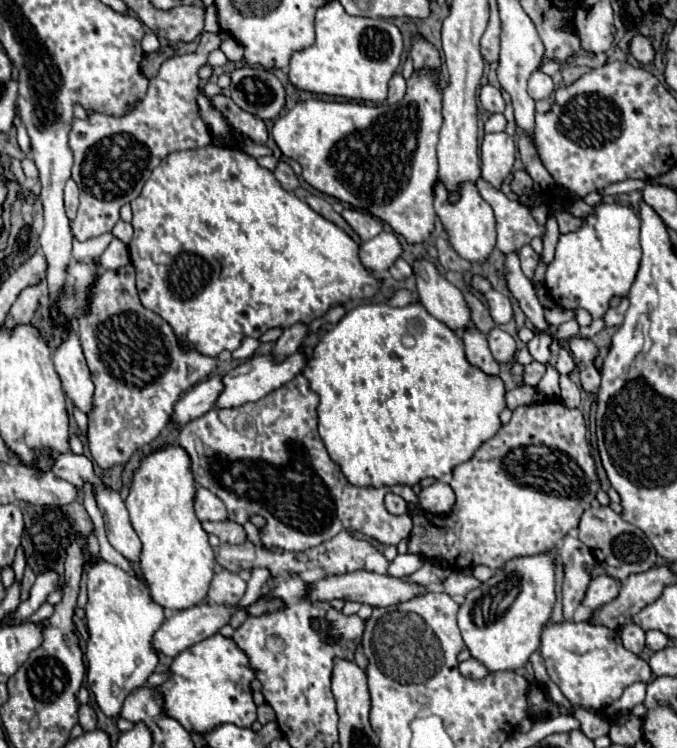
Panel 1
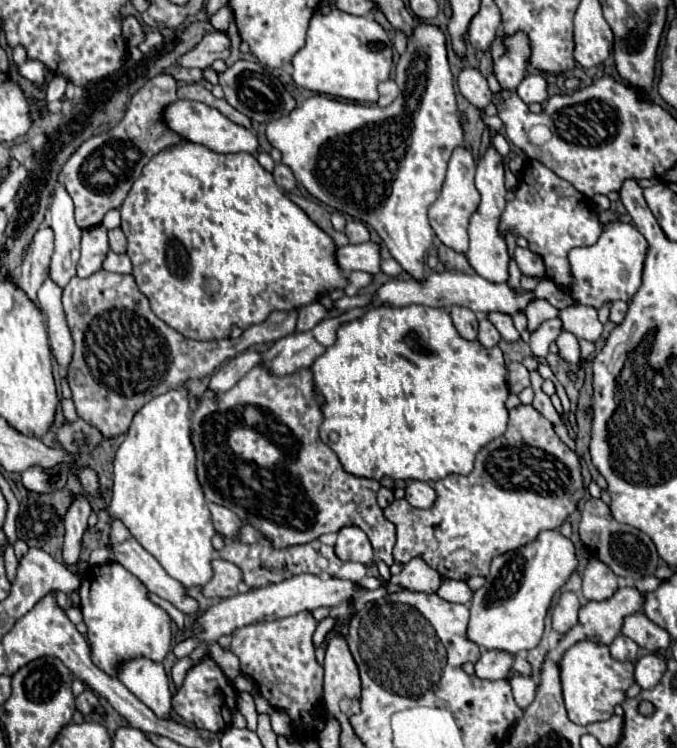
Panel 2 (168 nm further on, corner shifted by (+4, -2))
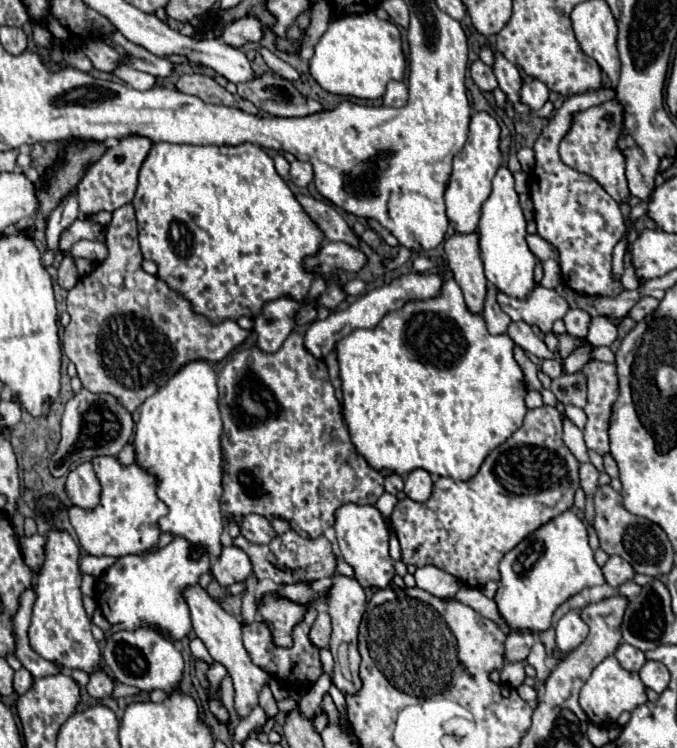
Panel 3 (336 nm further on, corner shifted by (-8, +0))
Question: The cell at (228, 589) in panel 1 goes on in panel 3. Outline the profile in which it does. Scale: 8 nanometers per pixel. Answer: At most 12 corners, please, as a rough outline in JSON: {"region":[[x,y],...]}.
{"region":[[236,546],[224,548],[212,564],[220,586],[244,582],[250,558]]}

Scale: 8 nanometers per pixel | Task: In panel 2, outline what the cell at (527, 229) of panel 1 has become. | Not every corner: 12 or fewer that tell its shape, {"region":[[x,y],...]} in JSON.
{"region":[[532,160],[500,232],[524,236],[570,288],[568,252],[596,244],[598,212]]}

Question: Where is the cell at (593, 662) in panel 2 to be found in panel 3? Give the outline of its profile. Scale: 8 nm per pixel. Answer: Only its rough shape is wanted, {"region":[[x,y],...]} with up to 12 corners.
{"region":[[604,658],[580,690],[596,726],[646,702],[638,672]]}

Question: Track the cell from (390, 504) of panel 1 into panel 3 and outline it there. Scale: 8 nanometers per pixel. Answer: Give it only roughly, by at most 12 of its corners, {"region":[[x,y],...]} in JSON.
{"region":[[398,474],[384,480],[384,488],[390,494],[398,494],[404,488],[404,480]]}

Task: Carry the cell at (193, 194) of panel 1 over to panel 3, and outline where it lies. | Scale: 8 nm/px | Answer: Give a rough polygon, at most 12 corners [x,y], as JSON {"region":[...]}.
{"region":[[158,142],[144,260],[212,324],[304,300],[324,242],[256,144]]}

